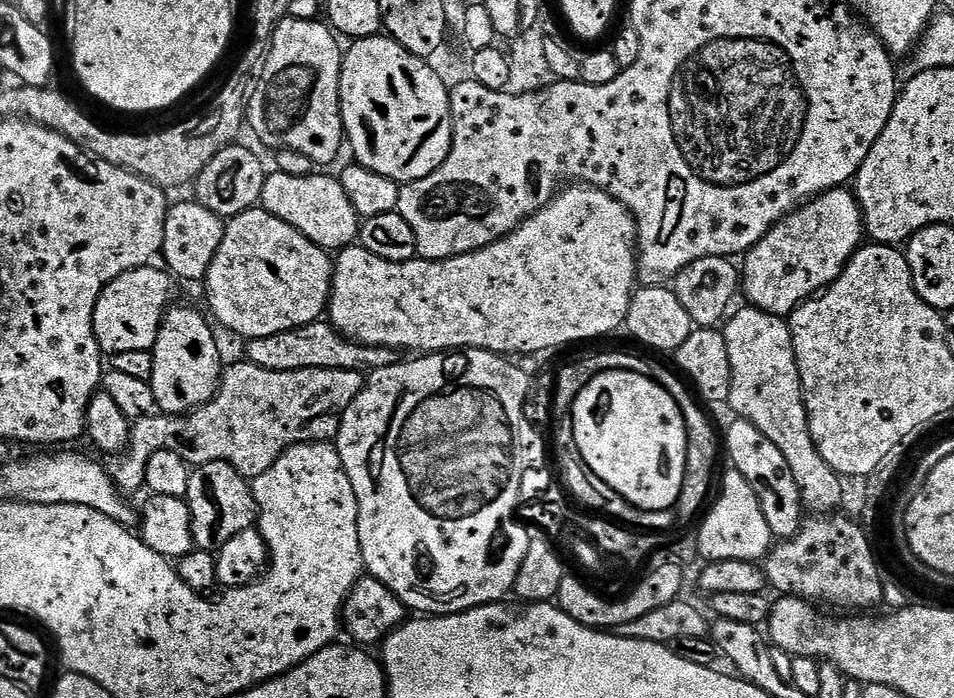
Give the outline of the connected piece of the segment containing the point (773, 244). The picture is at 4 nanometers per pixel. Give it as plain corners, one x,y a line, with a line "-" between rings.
847,187
811,197
778,221
743,257
742,292
748,295
747,303
771,315
791,317
801,304
840,277
865,236
860,201

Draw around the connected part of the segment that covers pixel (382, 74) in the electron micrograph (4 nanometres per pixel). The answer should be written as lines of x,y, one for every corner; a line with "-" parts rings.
387,34
379,36
367,36
365,40
357,40
351,45
353,48
343,53
340,66
340,113
344,119
344,134
347,147
352,147
355,163
364,168
374,170
374,174
382,174
386,178
396,181
403,186
415,180
425,180
427,176
433,176
446,162
446,158
452,149
452,97
450,90
442,84
431,63
425,57
410,54
399,42

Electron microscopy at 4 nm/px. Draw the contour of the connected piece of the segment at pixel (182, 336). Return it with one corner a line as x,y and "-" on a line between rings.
169,307
165,311
160,333
156,335
156,344
151,351
152,393
156,399
156,408
164,414
183,414
208,403
220,387
222,375
220,348
212,333
213,325
208,325
203,314
192,308
176,307

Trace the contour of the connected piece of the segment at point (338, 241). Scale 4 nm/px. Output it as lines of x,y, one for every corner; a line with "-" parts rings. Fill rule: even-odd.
273,171
265,179
260,204
264,211
282,218
282,222
297,228
322,249
339,250
357,243
362,220
356,215
350,198
346,198
346,190
342,190
335,175
291,176

